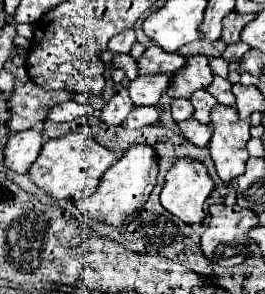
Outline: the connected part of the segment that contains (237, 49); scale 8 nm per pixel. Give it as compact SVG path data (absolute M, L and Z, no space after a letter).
M237 42L237 44L229 44L225 50L223 50L223 60L229 60L229 62L239 62L243 58L243 54L247 52L247 44L243 42Z

